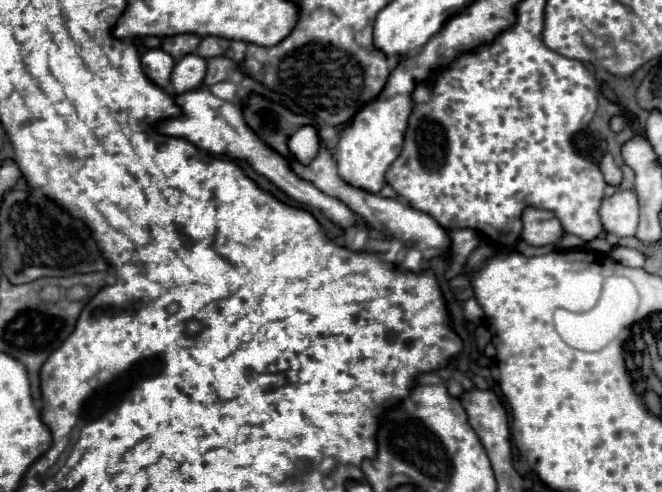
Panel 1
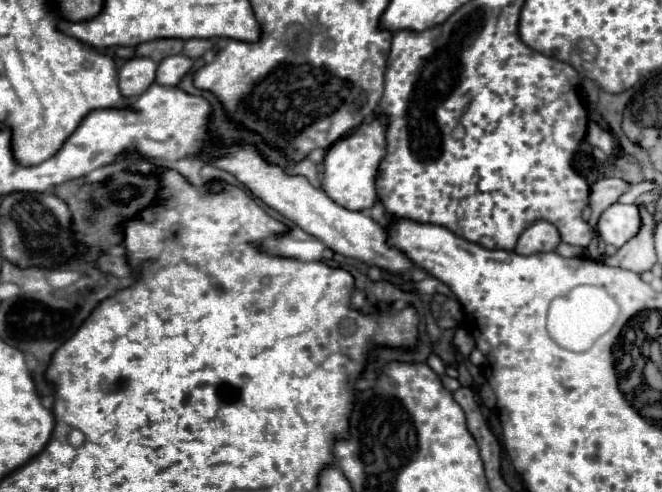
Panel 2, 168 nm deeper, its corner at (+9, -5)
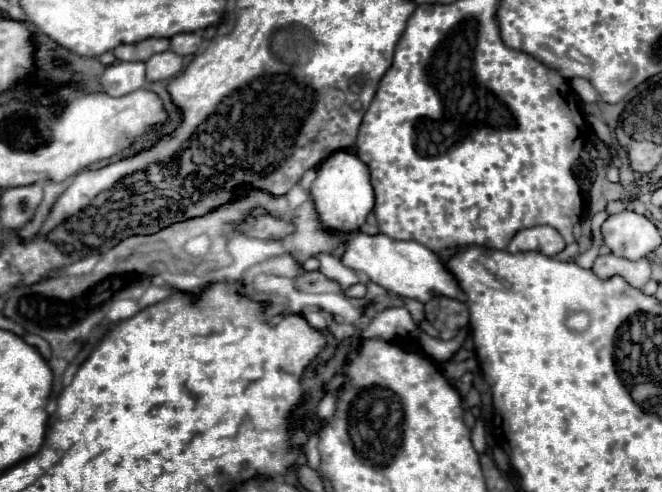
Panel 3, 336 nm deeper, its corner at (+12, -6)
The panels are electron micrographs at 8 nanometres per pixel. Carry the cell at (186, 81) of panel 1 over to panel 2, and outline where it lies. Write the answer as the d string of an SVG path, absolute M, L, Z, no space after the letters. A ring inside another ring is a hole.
M169 55L165 57L155 75L155 83L159 85L177 85L185 73L189 73L193 67L193 61L185 55Z

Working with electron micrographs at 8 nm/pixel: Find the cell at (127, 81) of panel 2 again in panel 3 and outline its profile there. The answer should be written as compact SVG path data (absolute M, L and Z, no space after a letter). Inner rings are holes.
M114 62L102 74L104 92L110 96L124 96L148 84L144 62Z

